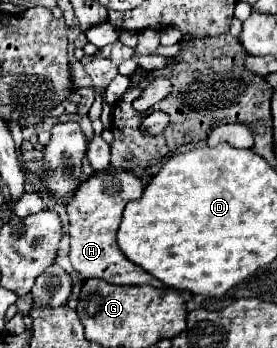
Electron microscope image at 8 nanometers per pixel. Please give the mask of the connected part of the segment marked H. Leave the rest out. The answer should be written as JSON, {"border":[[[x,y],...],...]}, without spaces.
{"border":[[[107,170],[107,172],[95,172],[89,180],[85,180],[71,204],[67,204],[69,214],[69,236],[71,236],[71,264],[75,272],[79,272],[83,278],[101,278],[105,282],[117,284],[117,286],[155,286],[165,288],[159,280],[155,280],[149,272],[127,260],[127,256],[117,246],[117,228],[121,222],[123,208],[127,202],[137,200],[143,194],[141,180],[127,170]]]}

